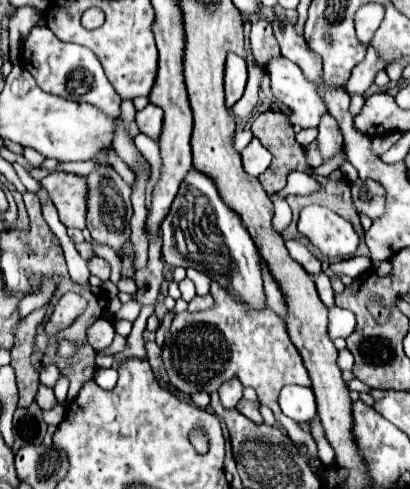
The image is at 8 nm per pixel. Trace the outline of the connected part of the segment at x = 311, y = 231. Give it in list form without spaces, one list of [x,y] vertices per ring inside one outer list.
[[[317,205],[305,207],[299,217],[299,231],[325,255],[331,259],[351,257],[359,245],[359,237],[353,225]]]

